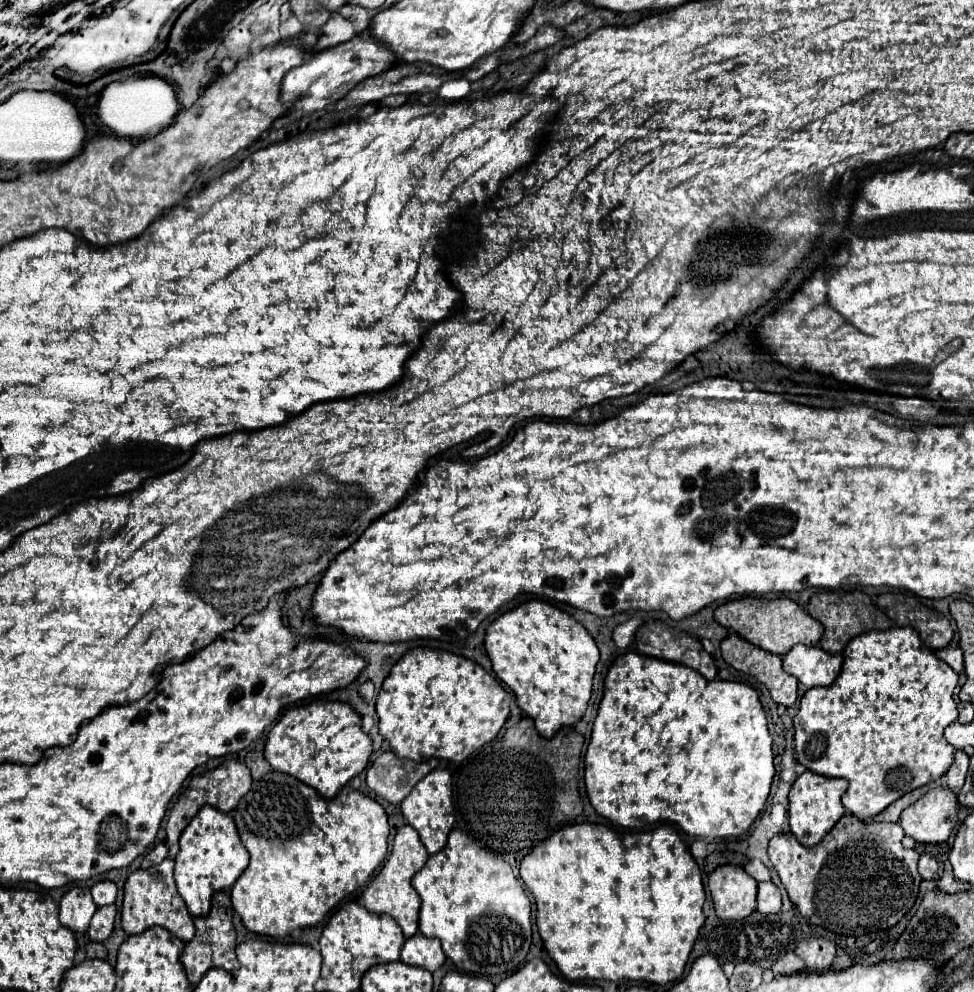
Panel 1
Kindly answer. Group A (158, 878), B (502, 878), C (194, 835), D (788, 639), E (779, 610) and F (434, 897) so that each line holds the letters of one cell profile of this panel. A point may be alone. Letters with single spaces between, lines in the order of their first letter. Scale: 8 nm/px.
A
B F
C
D E

